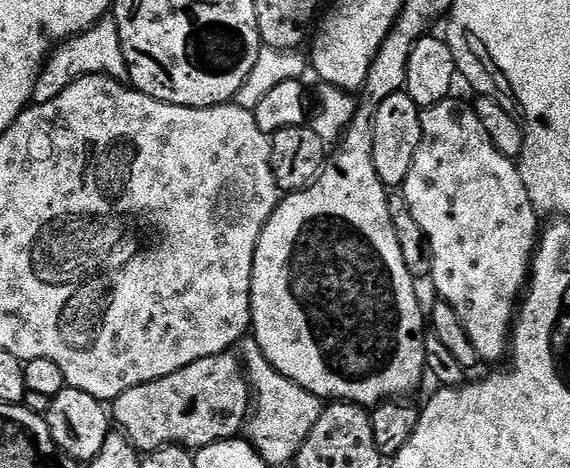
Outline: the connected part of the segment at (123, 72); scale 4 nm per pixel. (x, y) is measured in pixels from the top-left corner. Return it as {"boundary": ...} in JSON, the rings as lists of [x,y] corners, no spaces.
{"boundary":[[[115,18],[99,19],[90,30],[68,39],[53,50],[52,54],[48,56],[44,68],[40,70],[40,76],[34,85],[32,103],[54,101],[54,97],[58,97],[58,93],[62,93],[62,89],[66,89],[71,83],[87,75],[109,75],[112,79],[121,81],[128,79],[128,66],[126,57],[122,53],[122,41],[118,37],[118,25]]]}

